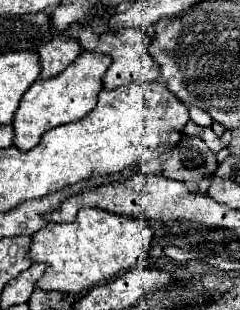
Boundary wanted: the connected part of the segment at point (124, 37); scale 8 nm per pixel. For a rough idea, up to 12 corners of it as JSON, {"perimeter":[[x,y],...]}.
{"perimeter":[[143,29],[103,33],[95,53],[113,59],[103,77],[111,91],[131,81],[157,81]]}

